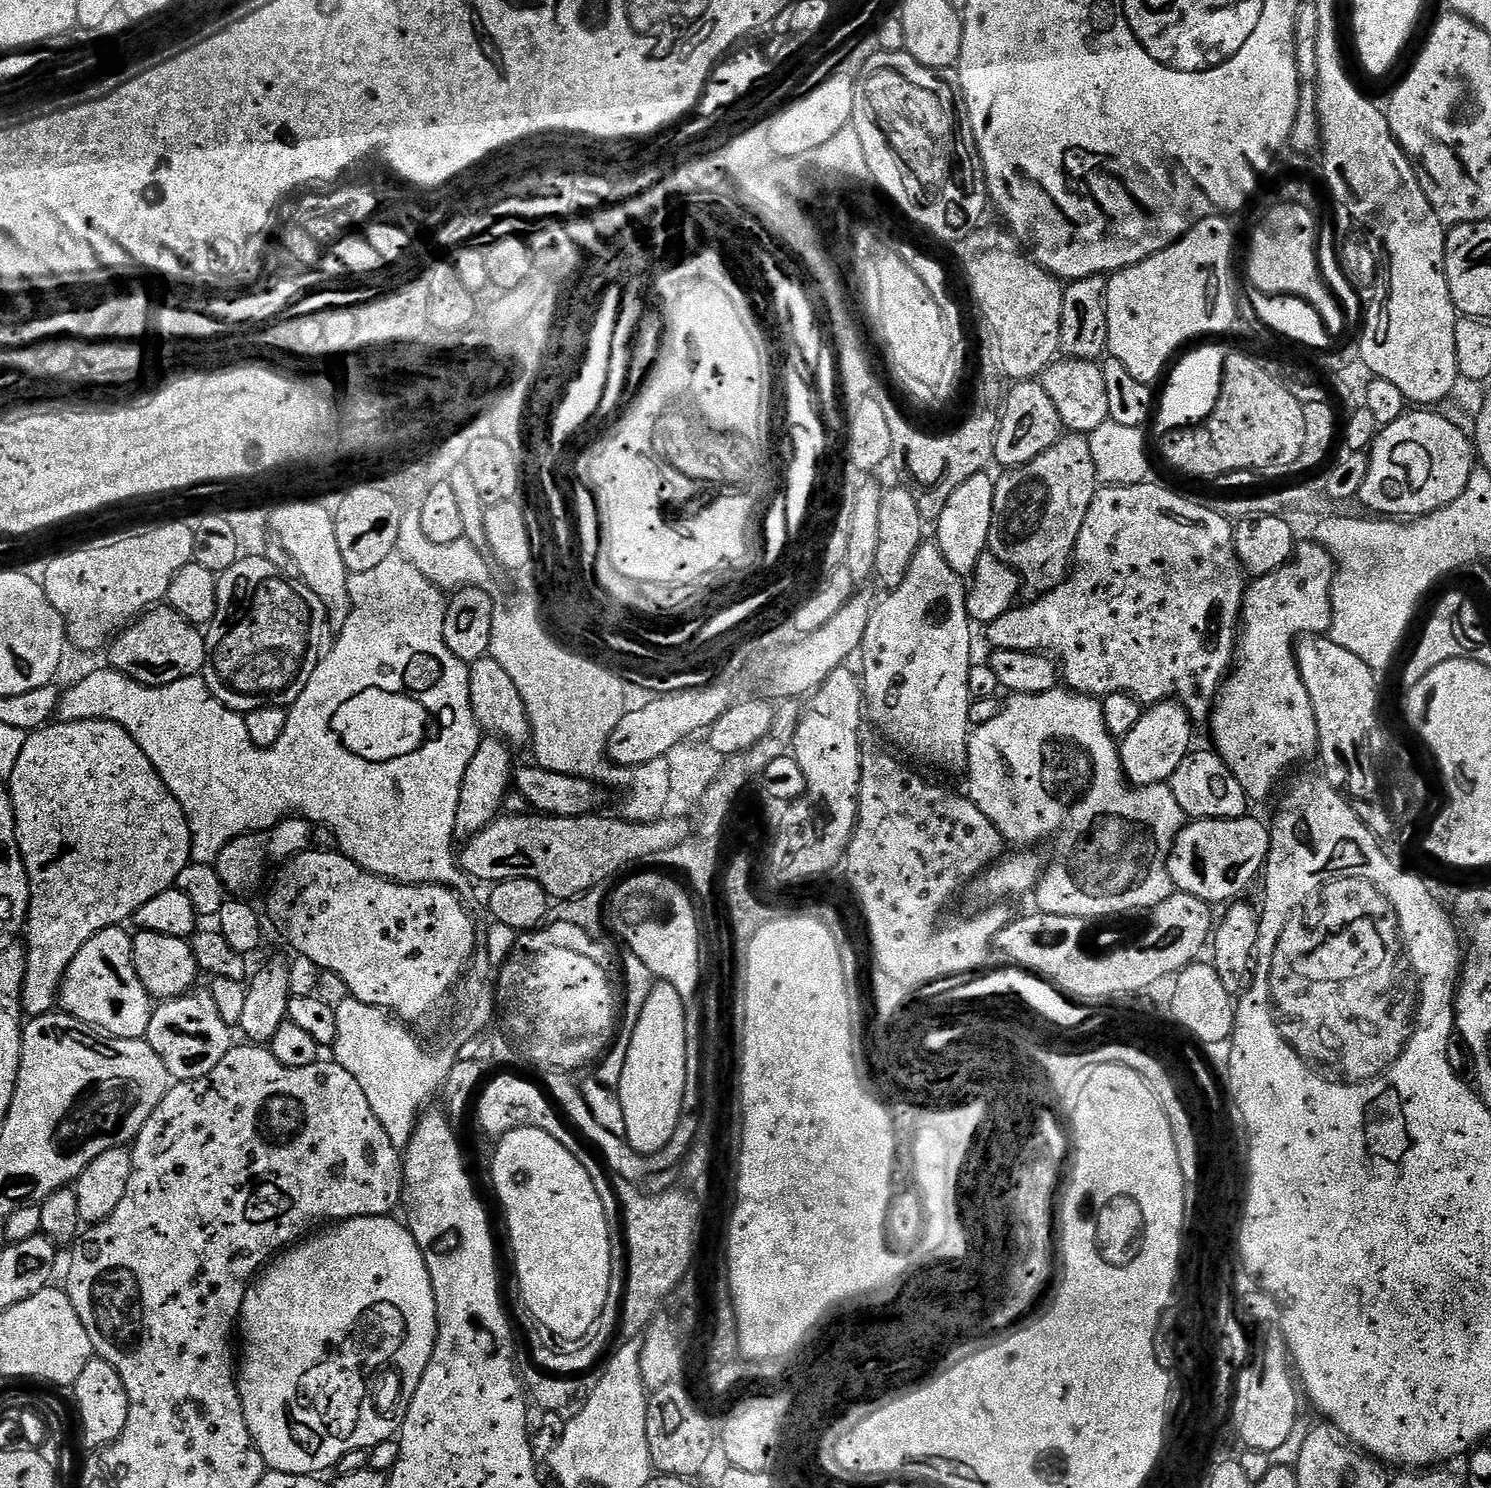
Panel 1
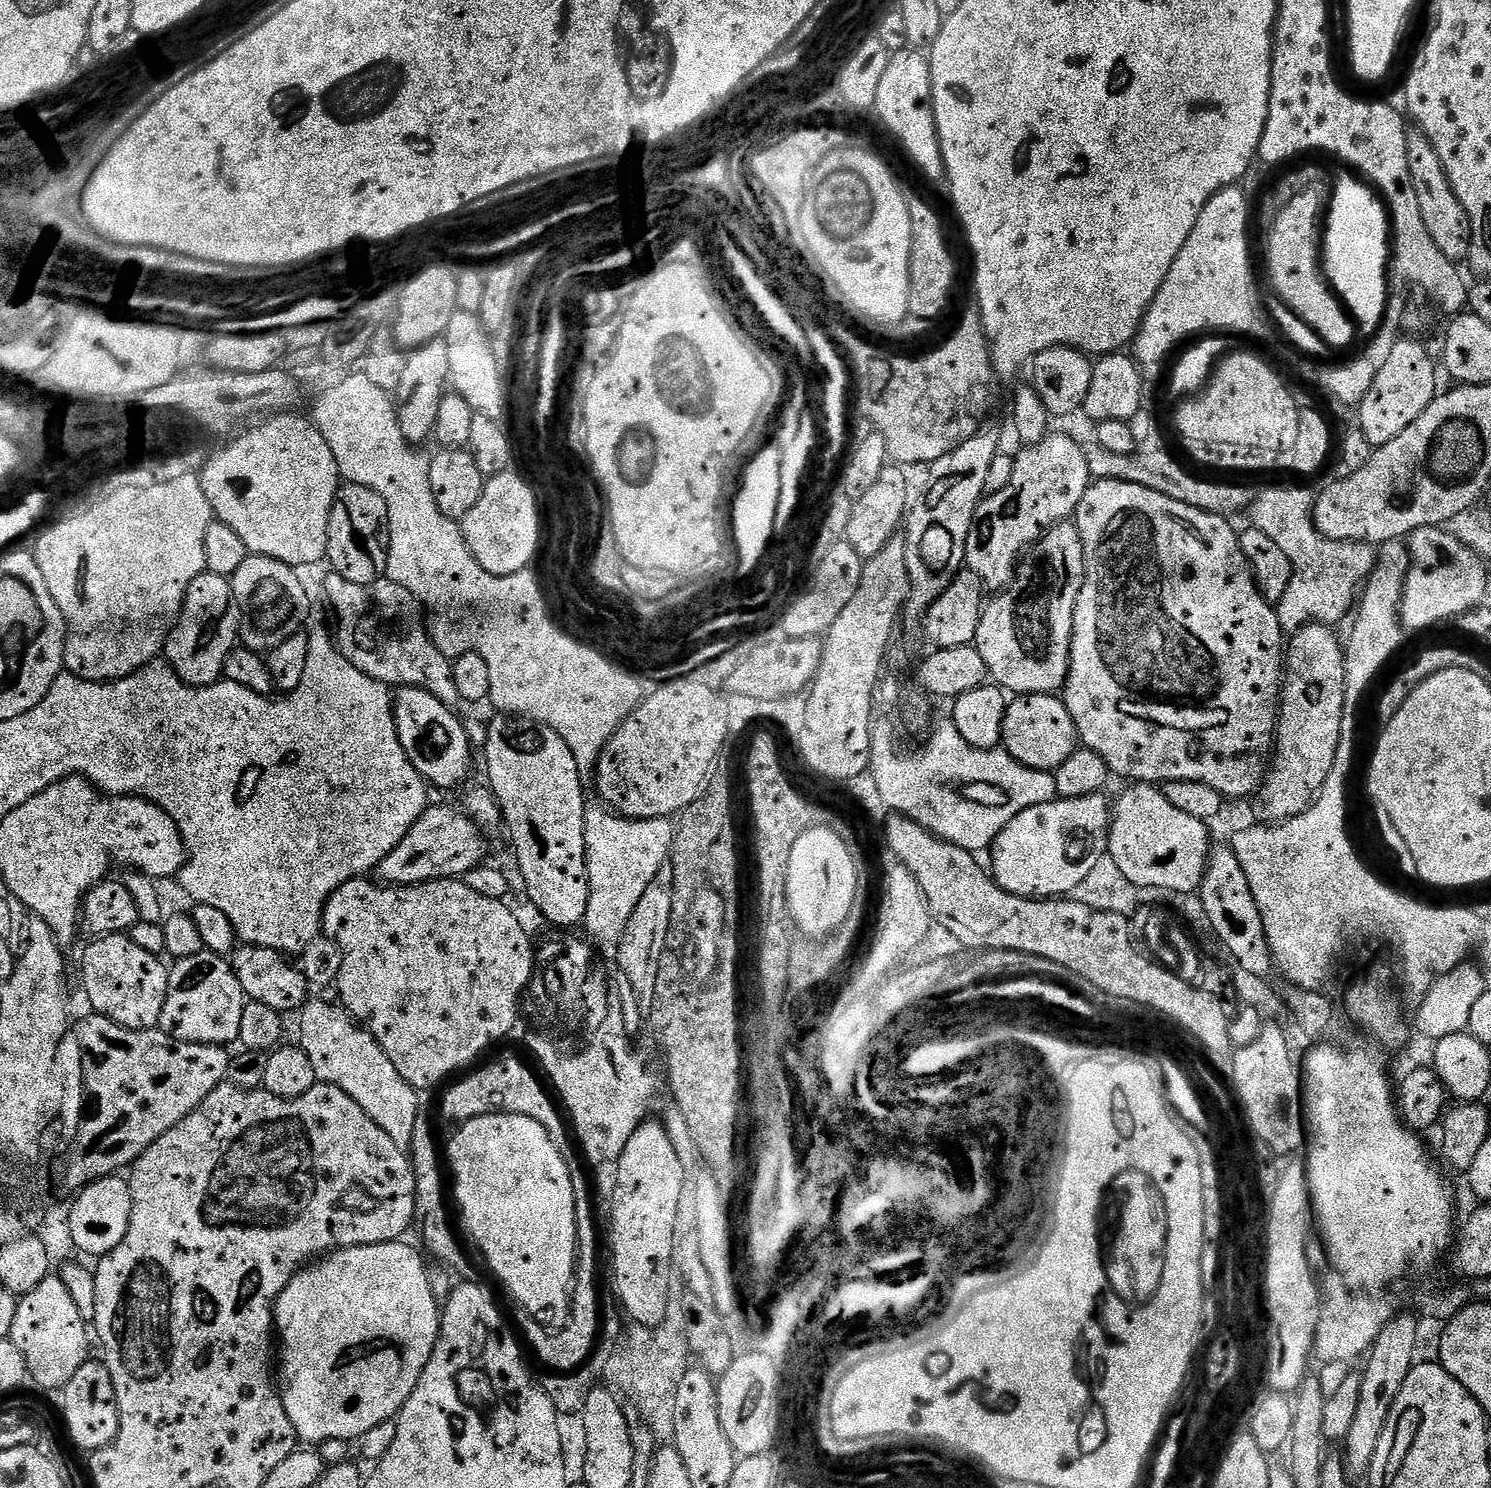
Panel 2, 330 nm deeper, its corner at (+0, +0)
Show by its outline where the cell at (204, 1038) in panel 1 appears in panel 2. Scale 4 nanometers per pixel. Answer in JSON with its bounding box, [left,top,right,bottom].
[159,950,246,1045]

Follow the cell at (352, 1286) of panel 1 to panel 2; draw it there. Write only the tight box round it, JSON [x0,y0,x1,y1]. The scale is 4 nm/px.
[274,1240,441,1446]

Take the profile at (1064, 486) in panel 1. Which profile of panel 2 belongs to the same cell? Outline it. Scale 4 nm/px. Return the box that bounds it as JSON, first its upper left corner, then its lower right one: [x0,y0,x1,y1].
[974,523,1085,696]

